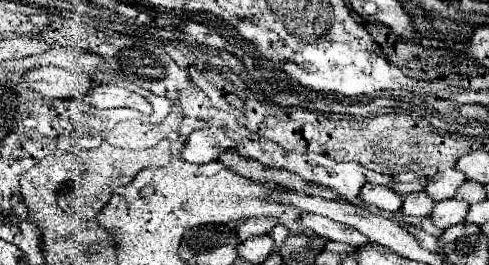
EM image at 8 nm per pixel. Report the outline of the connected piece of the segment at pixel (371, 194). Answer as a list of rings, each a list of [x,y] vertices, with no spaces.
[[[365,184],[363,188],[363,200],[367,204],[375,204],[381,210],[389,210],[389,212],[397,212],[401,210],[401,202],[403,196],[397,194],[395,190],[387,188],[387,186],[373,186],[373,184]]]

